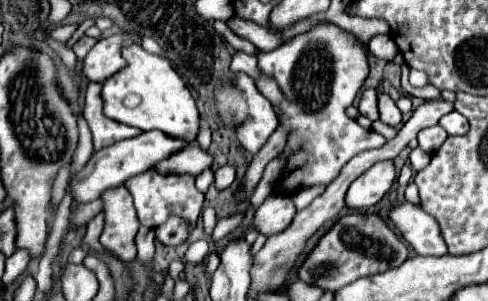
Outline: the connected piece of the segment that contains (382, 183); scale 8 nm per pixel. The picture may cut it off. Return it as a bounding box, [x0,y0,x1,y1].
[345,162,395,210]

